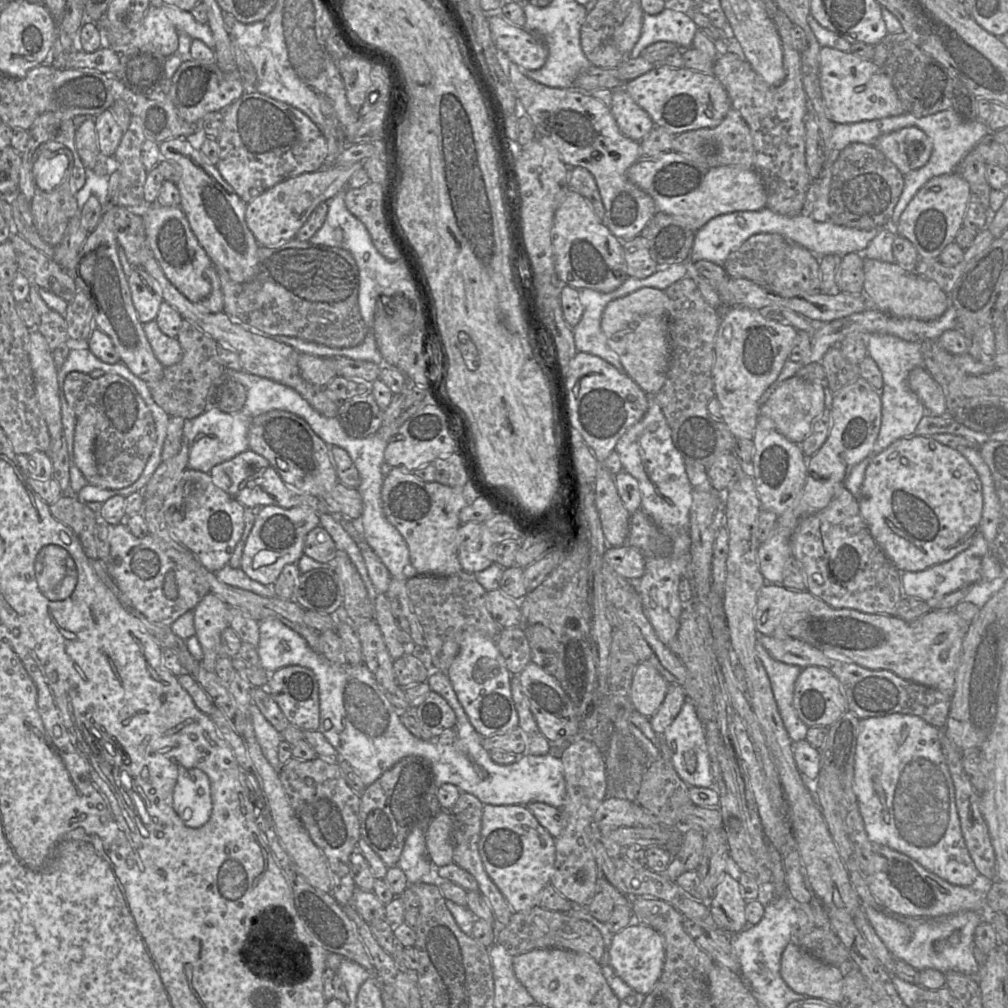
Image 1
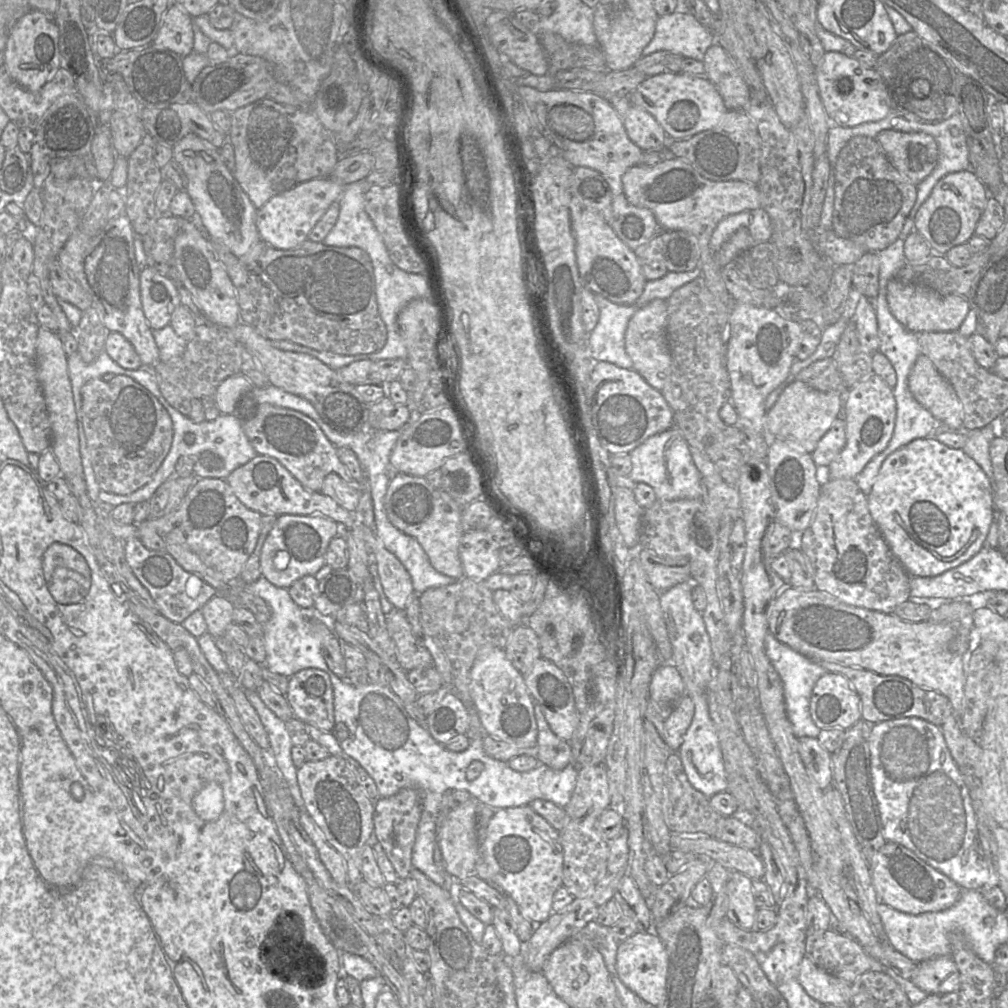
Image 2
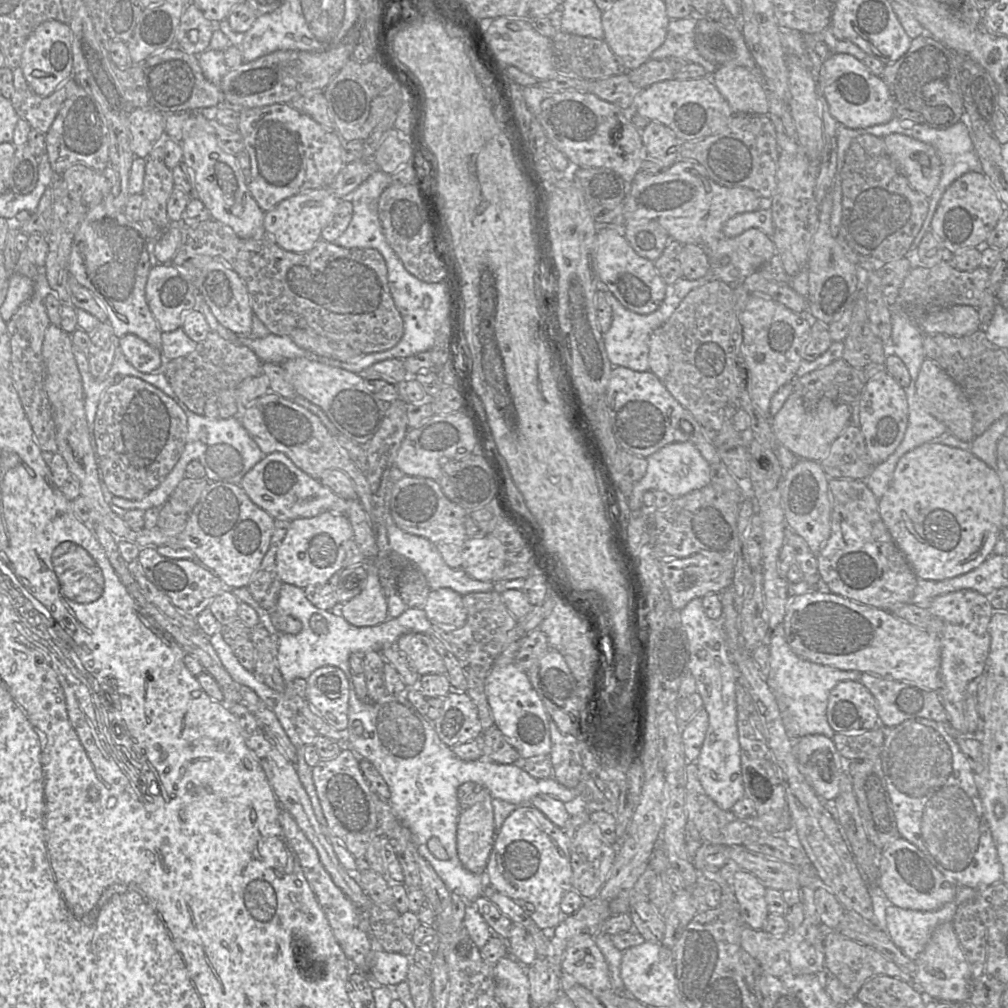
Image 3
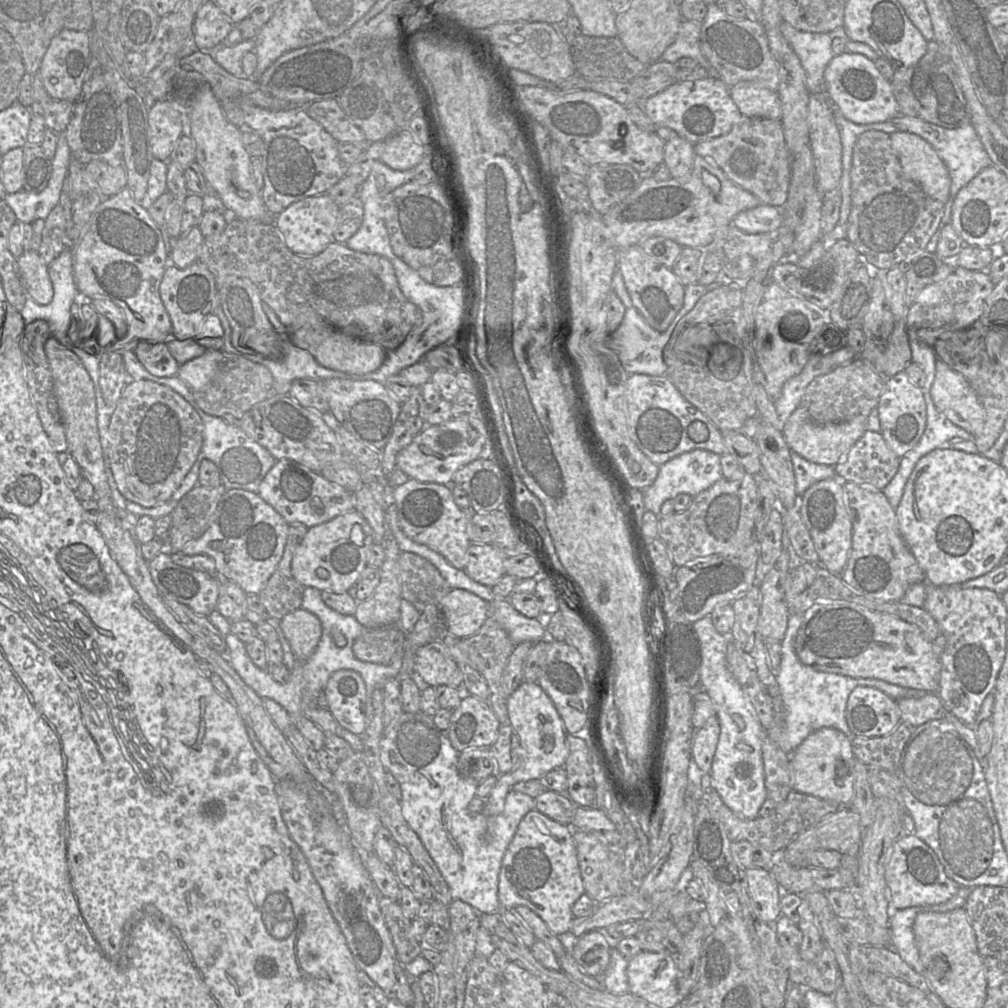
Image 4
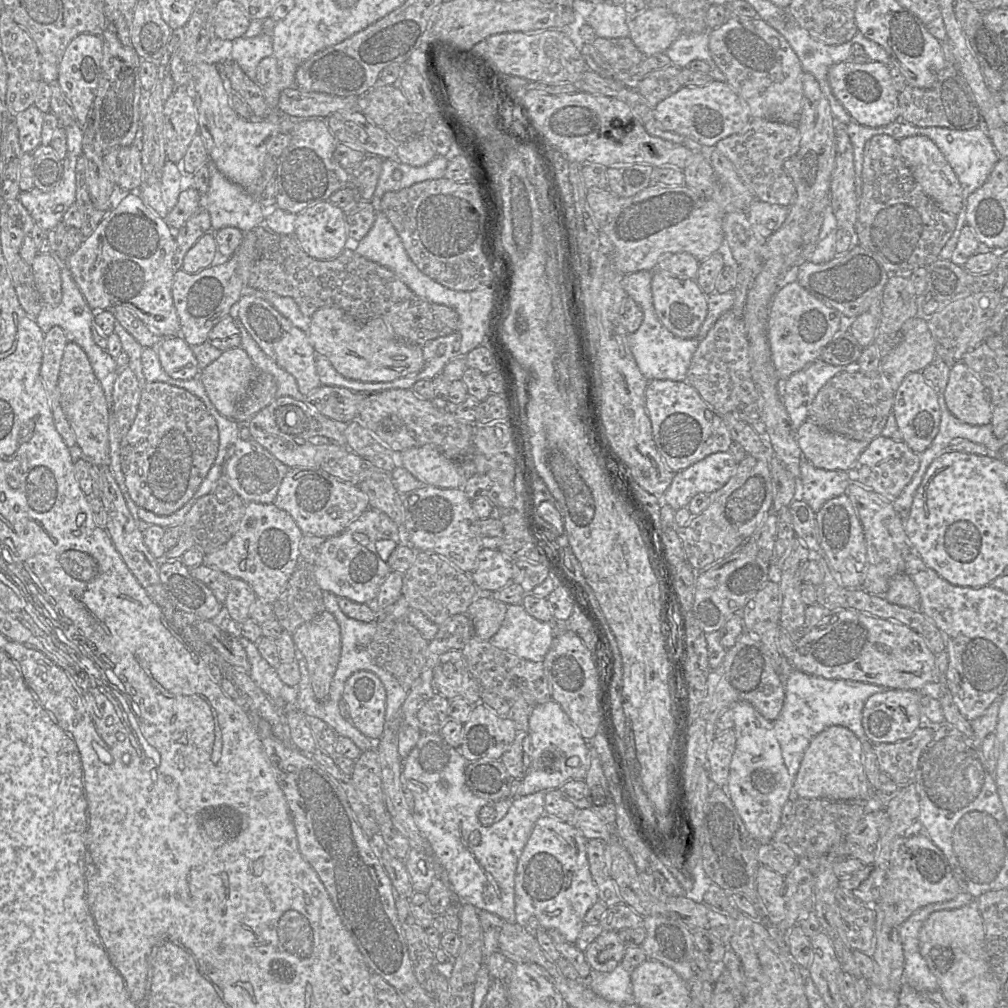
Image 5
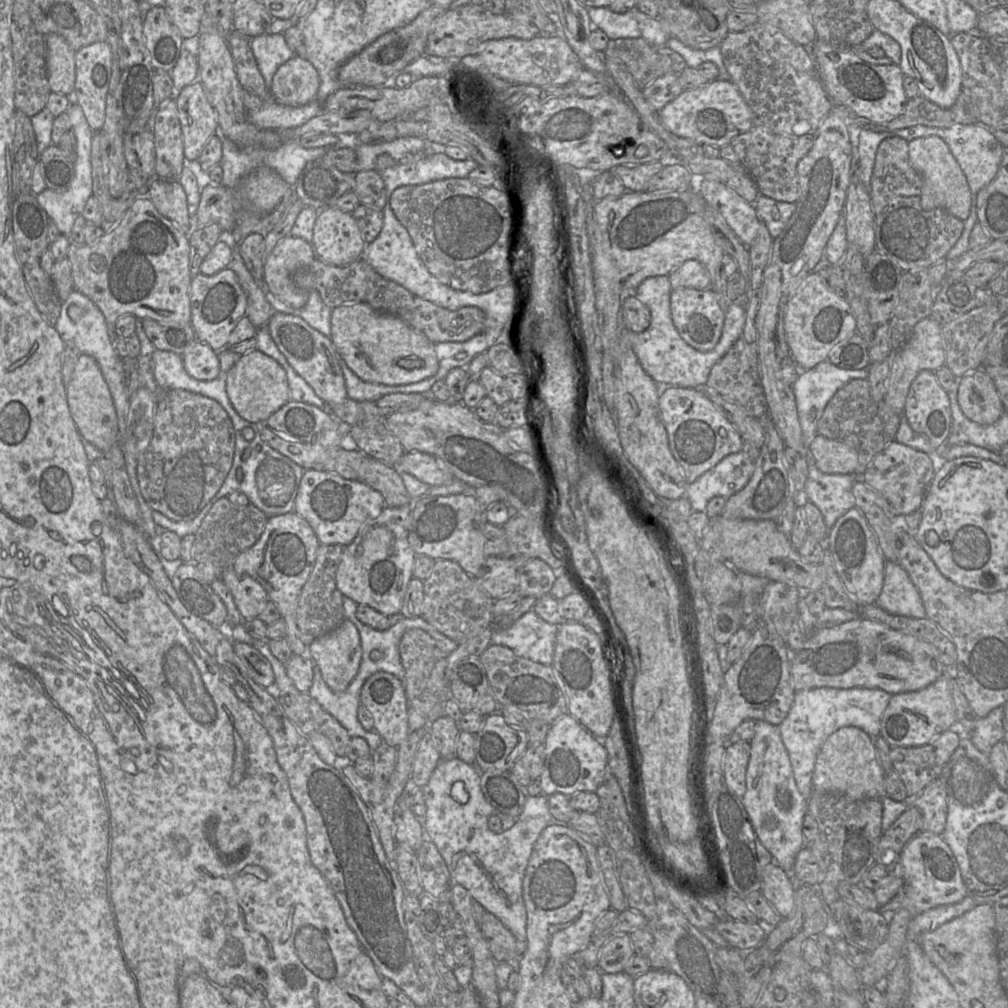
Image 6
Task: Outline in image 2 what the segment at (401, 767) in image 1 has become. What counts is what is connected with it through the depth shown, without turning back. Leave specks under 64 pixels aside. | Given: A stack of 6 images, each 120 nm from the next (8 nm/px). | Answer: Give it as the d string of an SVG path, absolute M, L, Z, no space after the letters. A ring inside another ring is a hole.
M402 789L392 796L375 800L373 837L383 848L399 880L408 878L413 869L412 850L422 811L422 794L414 789Z

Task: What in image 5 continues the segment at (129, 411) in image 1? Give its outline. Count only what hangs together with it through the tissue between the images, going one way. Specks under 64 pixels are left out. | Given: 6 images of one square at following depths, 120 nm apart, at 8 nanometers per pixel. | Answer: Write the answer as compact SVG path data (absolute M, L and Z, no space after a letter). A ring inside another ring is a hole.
M146 383L134 423L120 443L125 485L138 507L157 515L170 515L184 507L216 464L218 452L217 423L197 396L168 383Z

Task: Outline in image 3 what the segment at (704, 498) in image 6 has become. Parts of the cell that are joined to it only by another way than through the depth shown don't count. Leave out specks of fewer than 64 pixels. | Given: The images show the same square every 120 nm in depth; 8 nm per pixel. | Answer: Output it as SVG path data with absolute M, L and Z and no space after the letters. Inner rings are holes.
M677 442L664 446L647 458L647 464L644 477L633 484L632 493L628 499L631 511L643 507L643 496L647 491L665 491L674 497L681 497L710 484L710 464L690 442Z

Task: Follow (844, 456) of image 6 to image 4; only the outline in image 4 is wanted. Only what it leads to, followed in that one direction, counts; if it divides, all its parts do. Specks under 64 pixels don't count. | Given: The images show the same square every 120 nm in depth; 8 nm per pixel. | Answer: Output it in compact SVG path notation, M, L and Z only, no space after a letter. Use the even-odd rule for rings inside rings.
M799 406L784 422L782 433L792 451L810 462L833 467L844 458L848 450L862 437L866 431L866 421L865 416L856 416L841 423L819 425L811 420L805 407Z

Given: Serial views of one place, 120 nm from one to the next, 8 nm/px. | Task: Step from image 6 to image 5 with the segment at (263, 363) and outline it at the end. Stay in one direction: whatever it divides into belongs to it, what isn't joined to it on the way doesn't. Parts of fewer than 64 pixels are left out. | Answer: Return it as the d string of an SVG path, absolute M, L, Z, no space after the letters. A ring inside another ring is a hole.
M241 348L223 351L214 362L201 369L198 379L202 382L213 406L223 416L232 419L237 402L251 383L257 368L248 354Z

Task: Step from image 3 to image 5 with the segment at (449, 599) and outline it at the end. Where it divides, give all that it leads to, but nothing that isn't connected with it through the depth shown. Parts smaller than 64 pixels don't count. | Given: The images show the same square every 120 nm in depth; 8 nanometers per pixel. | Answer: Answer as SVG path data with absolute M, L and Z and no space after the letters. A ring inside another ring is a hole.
M481 595L468 608L467 615L475 628L475 638L490 640L499 630L508 605L493 599L490 595Z

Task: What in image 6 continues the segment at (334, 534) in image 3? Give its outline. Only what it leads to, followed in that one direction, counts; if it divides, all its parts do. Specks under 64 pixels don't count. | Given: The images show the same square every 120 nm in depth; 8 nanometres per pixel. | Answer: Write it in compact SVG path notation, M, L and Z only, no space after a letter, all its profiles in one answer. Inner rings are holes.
M410 504L385 507L378 517L365 522L354 540L344 546L336 571L336 586L343 596L387 617L400 614L408 585L413 578L416 555L408 541L410 514Z

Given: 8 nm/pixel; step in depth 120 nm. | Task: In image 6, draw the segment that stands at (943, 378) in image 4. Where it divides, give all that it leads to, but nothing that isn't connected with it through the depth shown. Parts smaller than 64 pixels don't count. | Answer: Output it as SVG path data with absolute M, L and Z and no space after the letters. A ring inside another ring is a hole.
M983 369L958 378L957 400L965 417L980 425L995 423L1005 412L993 380Z

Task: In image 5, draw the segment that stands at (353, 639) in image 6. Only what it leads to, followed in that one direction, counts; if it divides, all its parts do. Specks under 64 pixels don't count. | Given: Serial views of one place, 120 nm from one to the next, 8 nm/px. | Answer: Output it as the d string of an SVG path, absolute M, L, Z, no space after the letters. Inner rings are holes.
M328 611L321 612L298 627L292 638L297 650L306 660L315 697L319 701L327 699L341 654L341 630L337 620Z

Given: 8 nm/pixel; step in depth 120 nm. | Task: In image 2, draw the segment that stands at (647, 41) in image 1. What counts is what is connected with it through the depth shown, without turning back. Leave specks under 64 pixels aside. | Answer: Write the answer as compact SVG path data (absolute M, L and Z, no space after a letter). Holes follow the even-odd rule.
M674 12L658 17L654 36L642 56L665 51L702 62L705 52L714 43L713 32L691 14Z

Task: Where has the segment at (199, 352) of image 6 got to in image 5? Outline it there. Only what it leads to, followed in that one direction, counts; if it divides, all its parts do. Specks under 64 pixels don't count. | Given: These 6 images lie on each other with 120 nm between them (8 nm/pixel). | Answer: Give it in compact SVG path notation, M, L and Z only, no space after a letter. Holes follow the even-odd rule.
M178 336L164 337L151 348L157 353L164 371L172 378L198 378L201 368L192 351L192 346L183 338Z

